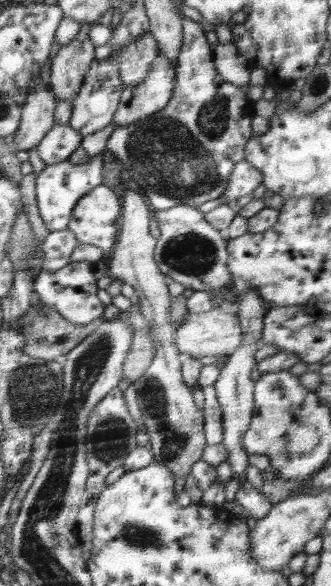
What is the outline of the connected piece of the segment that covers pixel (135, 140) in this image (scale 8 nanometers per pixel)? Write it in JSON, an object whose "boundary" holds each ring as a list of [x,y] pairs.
{"boundary":[[[183,17],[182,23],[182,50],[179,50],[177,55],[178,66],[176,68],[177,84],[174,88],[174,94],[171,95],[171,100],[167,103],[167,106],[163,107],[163,110],[155,112],[153,115],[145,119],[139,119],[138,122],[131,123],[125,126],[116,126],[112,132],[110,138],[106,142],[106,149],[104,153],[109,154],[111,160],[117,160],[121,162],[123,167],[123,174],[129,182],[137,182],[138,188],[141,188],[147,195],[149,204],[151,204],[153,210],[161,211],[173,208],[178,204],[188,204],[192,207],[199,207],[203,202],[209,202],[209,200],[215,200],[219,198],[223,192],[226,192],[227,184],[230,184],[232,173],[234,172],[235,164],[245,160],[245,150],[247,140],[251,136],[251,126],[249,126],[249,118],[253,116],[253,106],[247,104],[247,98],[245,98],[245,91],[237,86],[233,86],[231,81],[227,81],[219,72],[215,72],[215,66],[213,66],[213,52],[207,42],[206,32],[203,30],[200,23],[194,22],[189,17]]]}

